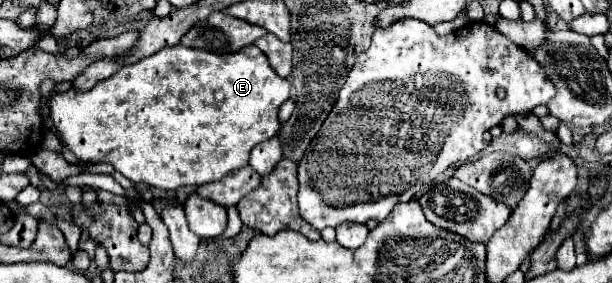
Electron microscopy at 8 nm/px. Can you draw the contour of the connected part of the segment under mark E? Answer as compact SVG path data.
M174 45L160 49L144 61L122 67L86 93L70 89L52 95L50 113L62 141L80 161L112 163L130 181L144 181L152 187L176 191L184 185L218 181L230 171L246 167L250 151L258 143L278 135L278 109L288 97L288 79L280 79L256 45L248 45L230 55Z

